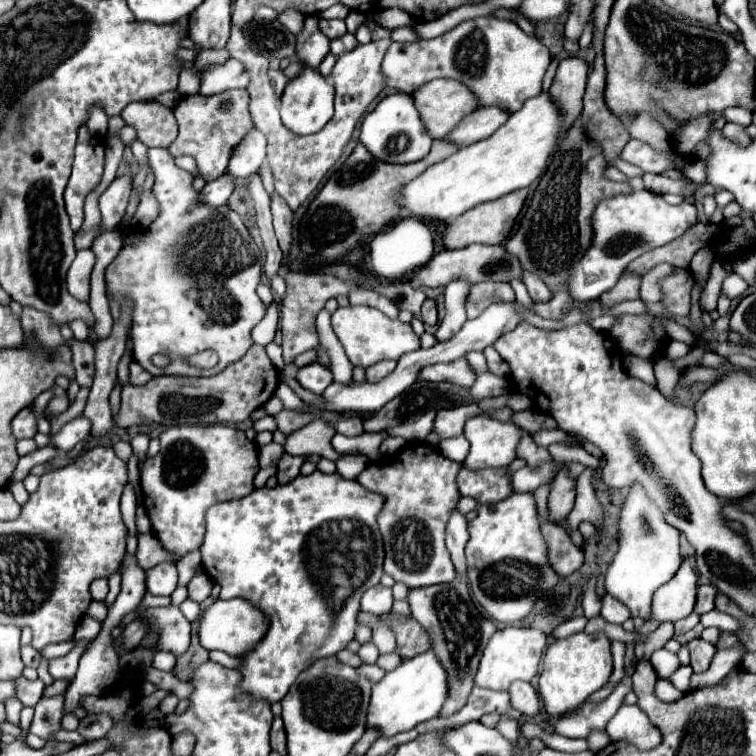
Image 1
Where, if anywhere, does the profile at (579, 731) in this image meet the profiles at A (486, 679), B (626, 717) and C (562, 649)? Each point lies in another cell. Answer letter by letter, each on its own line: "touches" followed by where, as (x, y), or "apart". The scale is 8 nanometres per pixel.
A: apart
B: touches (612, 717)
C: touches (569, 712)

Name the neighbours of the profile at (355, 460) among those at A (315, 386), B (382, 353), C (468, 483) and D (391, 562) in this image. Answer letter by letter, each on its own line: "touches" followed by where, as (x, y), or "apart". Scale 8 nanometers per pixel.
A: apart
B: apart
C: apart
D: touches (364, 469)

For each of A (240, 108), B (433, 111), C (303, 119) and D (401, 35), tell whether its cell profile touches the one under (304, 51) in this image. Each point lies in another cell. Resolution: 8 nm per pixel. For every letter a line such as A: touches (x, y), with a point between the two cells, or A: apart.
A: apart
B: apart
C: touches (309, 67)
D: apart

